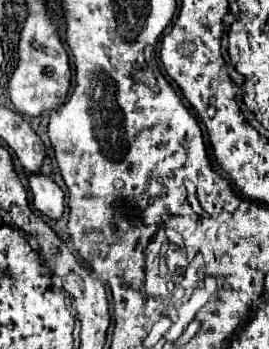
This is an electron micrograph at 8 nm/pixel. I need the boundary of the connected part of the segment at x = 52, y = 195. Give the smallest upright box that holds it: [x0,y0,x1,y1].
[28,172,64,218]

